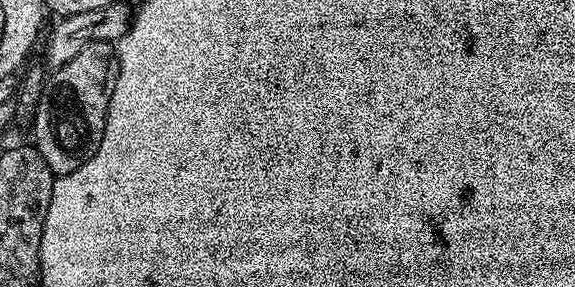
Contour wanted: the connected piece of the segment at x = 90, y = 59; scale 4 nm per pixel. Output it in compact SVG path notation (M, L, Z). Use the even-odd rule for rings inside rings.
M92 41L82 47L70 62L49 75L32 114L32 144L58 176L84 166L84 162L88 162L88 158L96 154L100 138L104 138L107 110L118 74L119 62L115 45L112 42Z

